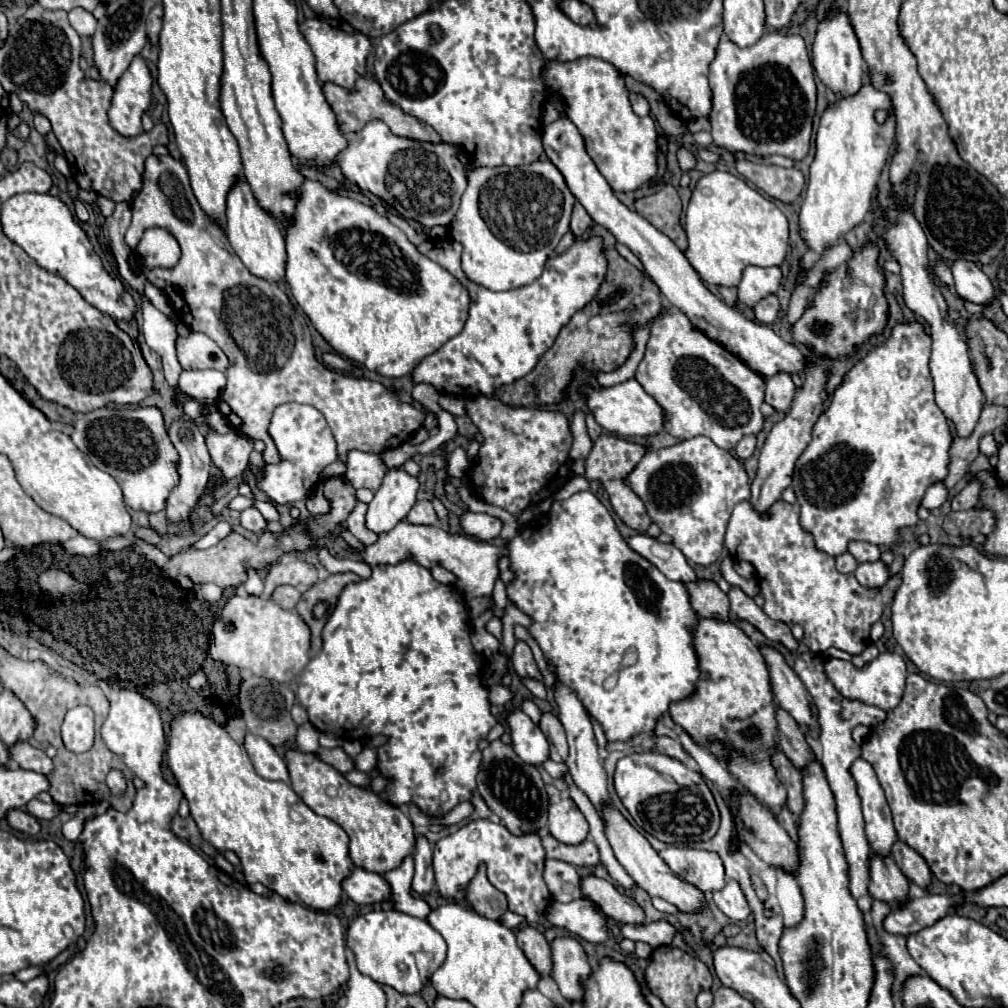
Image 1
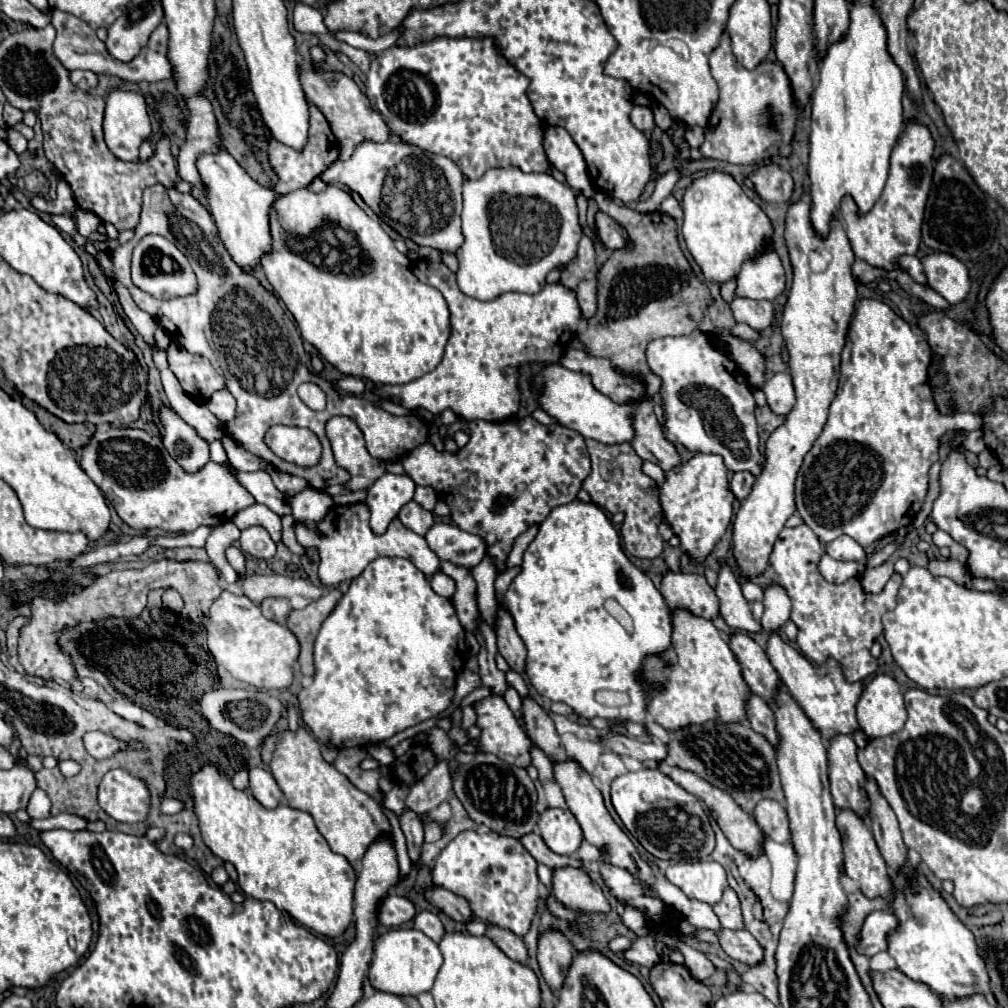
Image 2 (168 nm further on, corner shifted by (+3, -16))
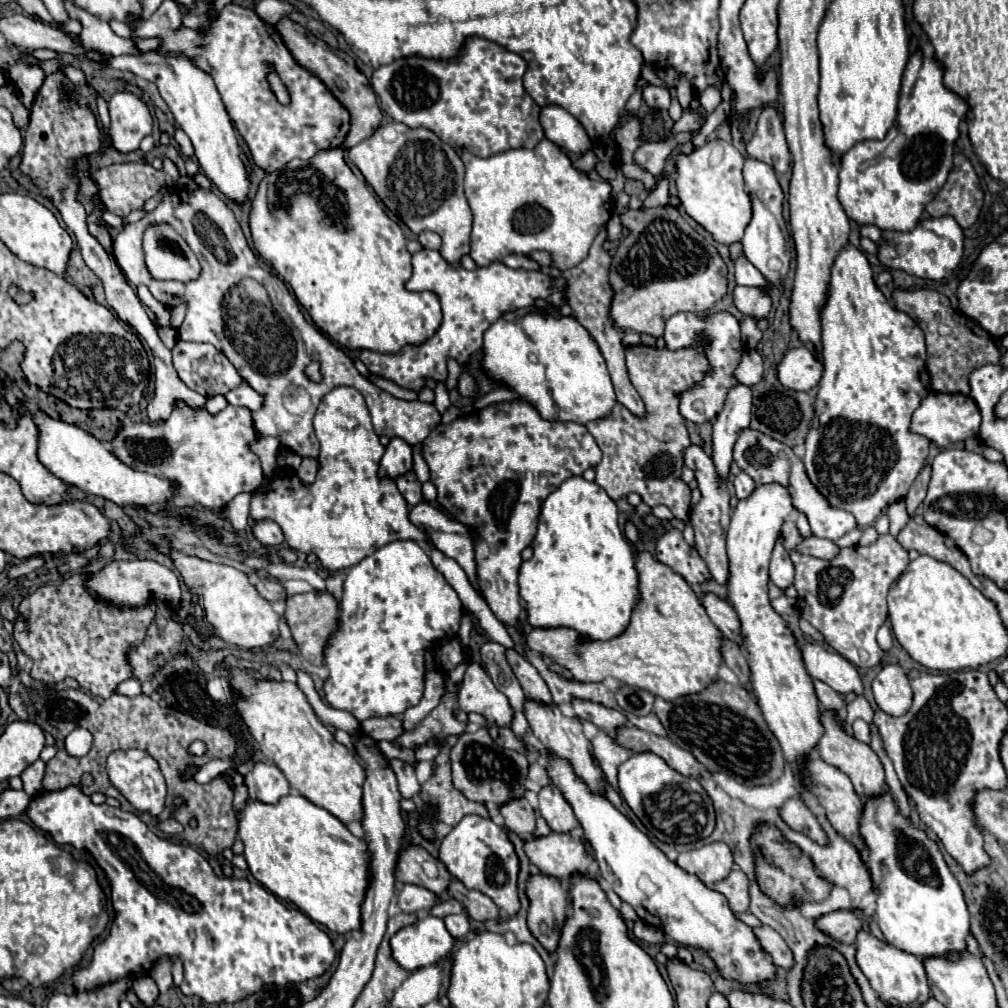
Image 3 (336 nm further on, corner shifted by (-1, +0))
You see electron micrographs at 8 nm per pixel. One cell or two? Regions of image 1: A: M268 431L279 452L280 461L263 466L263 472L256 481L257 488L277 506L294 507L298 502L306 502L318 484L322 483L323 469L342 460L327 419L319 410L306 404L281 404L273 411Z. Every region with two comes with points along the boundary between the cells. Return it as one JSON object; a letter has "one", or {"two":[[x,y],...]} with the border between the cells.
{"A":"one"}

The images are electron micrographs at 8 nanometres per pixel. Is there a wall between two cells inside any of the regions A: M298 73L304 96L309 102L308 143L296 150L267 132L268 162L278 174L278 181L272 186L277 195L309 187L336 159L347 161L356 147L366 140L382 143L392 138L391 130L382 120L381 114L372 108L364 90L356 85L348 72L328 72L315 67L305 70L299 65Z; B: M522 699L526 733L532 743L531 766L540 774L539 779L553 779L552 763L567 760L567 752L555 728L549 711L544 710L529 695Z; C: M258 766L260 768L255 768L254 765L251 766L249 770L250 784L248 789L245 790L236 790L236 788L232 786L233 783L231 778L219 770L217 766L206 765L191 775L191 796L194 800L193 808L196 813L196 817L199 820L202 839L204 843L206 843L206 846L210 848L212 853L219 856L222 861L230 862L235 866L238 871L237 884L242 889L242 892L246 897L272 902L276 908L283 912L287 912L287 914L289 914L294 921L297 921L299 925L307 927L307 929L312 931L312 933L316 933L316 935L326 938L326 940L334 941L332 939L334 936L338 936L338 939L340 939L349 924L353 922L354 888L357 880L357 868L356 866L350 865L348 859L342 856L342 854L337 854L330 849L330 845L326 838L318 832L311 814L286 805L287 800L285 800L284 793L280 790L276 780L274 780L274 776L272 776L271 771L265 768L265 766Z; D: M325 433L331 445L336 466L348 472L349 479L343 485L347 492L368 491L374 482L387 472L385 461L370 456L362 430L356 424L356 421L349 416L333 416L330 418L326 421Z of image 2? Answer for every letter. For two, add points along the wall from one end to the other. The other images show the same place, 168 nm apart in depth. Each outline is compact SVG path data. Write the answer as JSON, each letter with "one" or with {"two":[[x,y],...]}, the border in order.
{"A":{"two":[[309,104],[313,103],[329,124],[329,128],[339,145],[339,158]]},"B":{"two":[[532,743],[537,745],[552,762]]},"C":{"two":[[248,787],[250,792],[265,807],[272,808],[281,803],[285,804]]},"D":"one"}

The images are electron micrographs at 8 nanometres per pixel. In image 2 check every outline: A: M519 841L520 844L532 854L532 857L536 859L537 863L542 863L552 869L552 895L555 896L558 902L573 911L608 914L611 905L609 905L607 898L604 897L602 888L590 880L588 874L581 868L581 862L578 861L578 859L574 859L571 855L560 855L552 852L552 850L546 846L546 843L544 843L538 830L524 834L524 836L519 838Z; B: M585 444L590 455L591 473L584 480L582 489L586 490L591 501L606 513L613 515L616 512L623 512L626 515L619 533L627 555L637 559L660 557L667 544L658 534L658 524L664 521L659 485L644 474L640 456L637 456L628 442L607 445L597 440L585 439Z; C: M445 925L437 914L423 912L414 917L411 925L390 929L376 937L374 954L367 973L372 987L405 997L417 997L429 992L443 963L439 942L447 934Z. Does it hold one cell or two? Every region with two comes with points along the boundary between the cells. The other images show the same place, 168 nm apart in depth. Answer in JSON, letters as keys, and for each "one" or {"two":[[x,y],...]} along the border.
{"A":{"two":[[580,867],[569,864],[552,869]]},"B":"one","C":{"two":[[411,925],[423,931],[438,943]]}}

